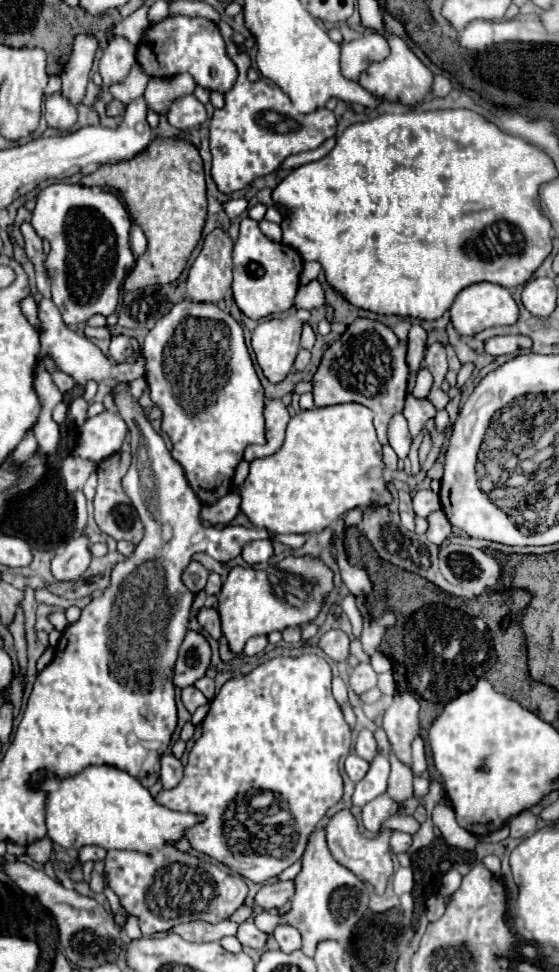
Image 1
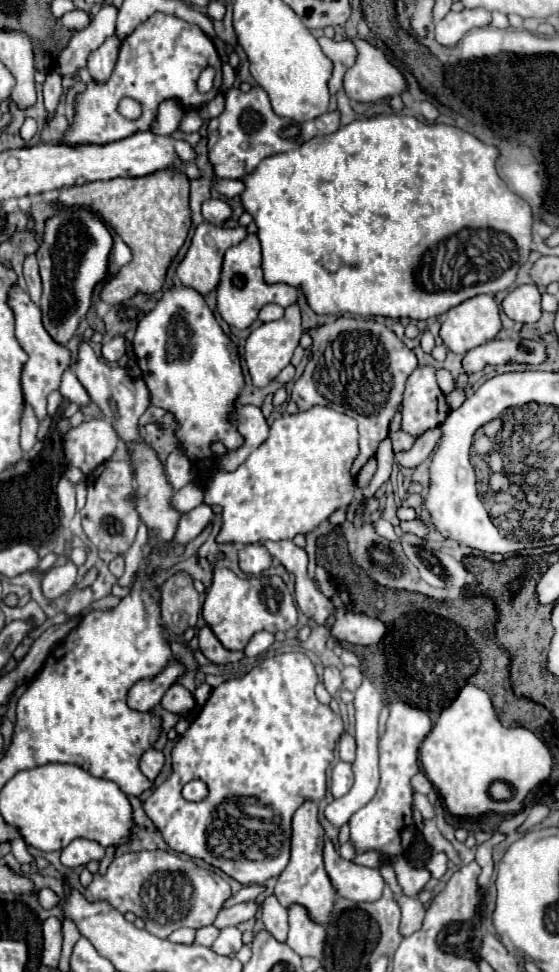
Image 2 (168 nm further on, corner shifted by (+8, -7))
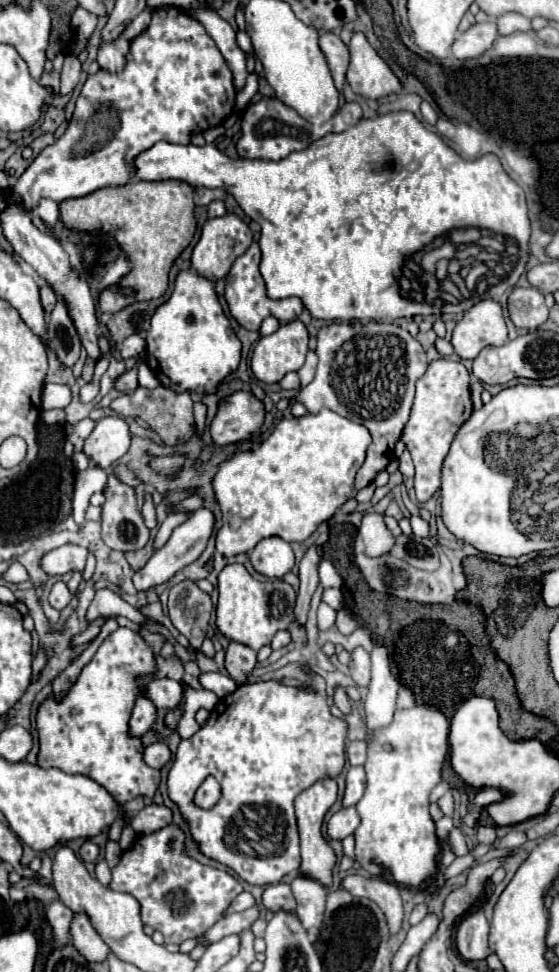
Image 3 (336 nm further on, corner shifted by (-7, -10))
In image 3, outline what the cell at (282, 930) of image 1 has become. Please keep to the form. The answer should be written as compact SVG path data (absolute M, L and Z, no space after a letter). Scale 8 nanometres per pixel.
M285 882L267 886L265 892L263 892L263 896L261 896L261 902L271 912L275 912L275 910L293 912L295 910L295 898L291 894L291 886L285 884Z

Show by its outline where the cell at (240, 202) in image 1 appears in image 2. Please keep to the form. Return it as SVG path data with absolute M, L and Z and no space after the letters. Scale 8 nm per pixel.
M208 199L202 205L202 215L208 223L222 225L226 219L232 217L232 207L224 199Z

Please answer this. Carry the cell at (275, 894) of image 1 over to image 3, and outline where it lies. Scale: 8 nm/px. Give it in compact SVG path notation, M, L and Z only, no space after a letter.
M249 908L249 910L243 910L243 912L229 912L217 924L213 924L213 928L209 928L203 936L199 936L199 944L211 944L211 942L217 942L217 940L221 940L223 936L229 936L229 934L241 934L257 918L259 918L257 908Z

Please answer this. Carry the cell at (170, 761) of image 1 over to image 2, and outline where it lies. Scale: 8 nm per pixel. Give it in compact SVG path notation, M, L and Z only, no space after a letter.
M150 749L150 751L146 751L146 753L142 755L142 759L140 759L140 769L142 769L142 773L144 773L150 781L154 781L154 779L158 777L158 773L162 771L162 767L164 767L164 755L162 755L162 751Z

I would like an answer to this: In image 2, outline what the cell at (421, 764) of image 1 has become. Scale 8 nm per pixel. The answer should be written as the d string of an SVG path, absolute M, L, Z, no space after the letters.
M418 773L418 775L414 775L414 777L412 777L412 789L414 789L414 791L418 791L418 793L428 795L428 791L432 789L432 783L430 783L422 773Z

